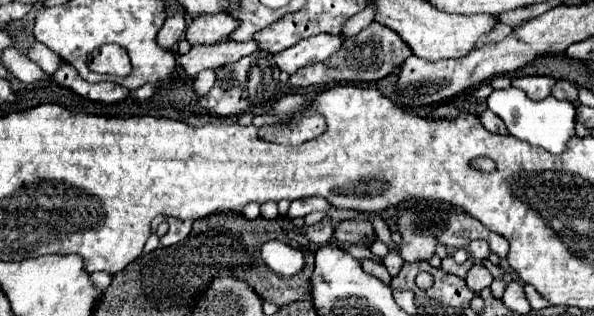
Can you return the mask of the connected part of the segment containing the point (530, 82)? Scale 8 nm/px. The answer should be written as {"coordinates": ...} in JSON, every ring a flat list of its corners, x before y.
{"coordinates":[[525,76,513,80,513,86,521,88,531,100,545,100,545,96,551,96,553,84,555,78,551,76]]}

